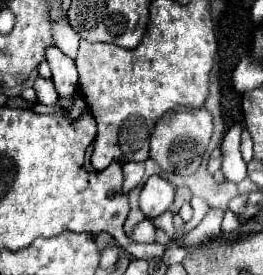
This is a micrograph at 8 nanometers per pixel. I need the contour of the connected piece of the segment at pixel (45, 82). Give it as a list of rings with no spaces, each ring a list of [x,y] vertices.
[[[36,77],[34,81],[34,91],[38,95],[38,101],[44,103],[44,105],[52,105],[56,99],[58,99],[58,93],[54,89],[54,83],[52,79],[44,79],[44,77]]]

